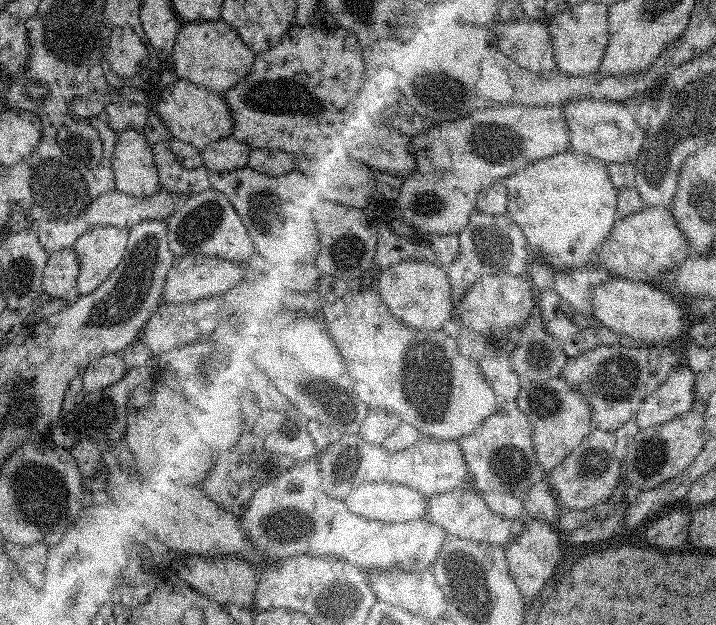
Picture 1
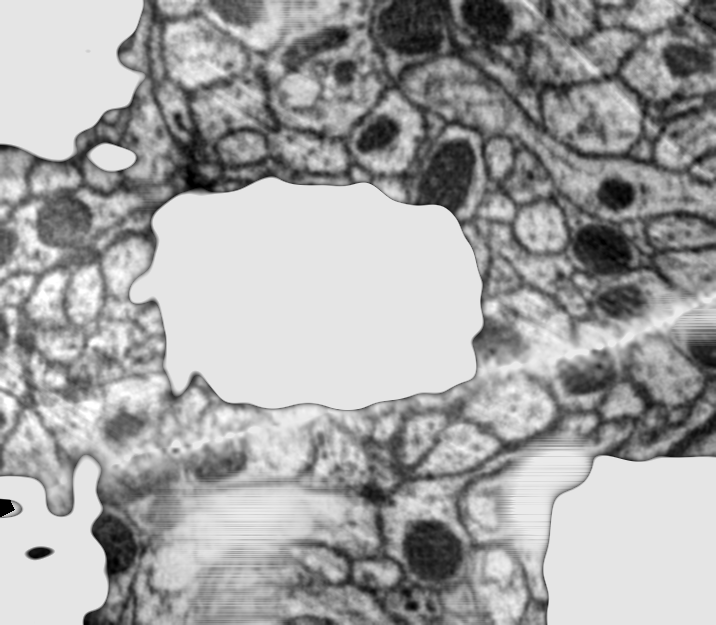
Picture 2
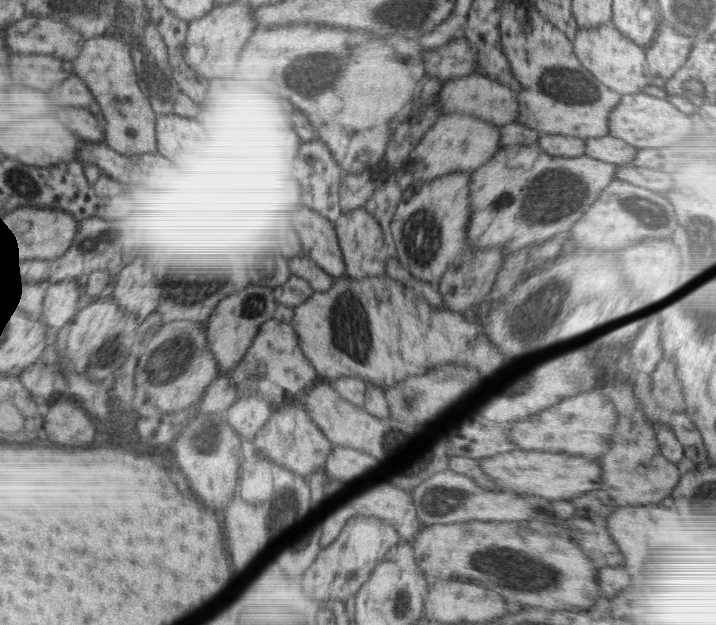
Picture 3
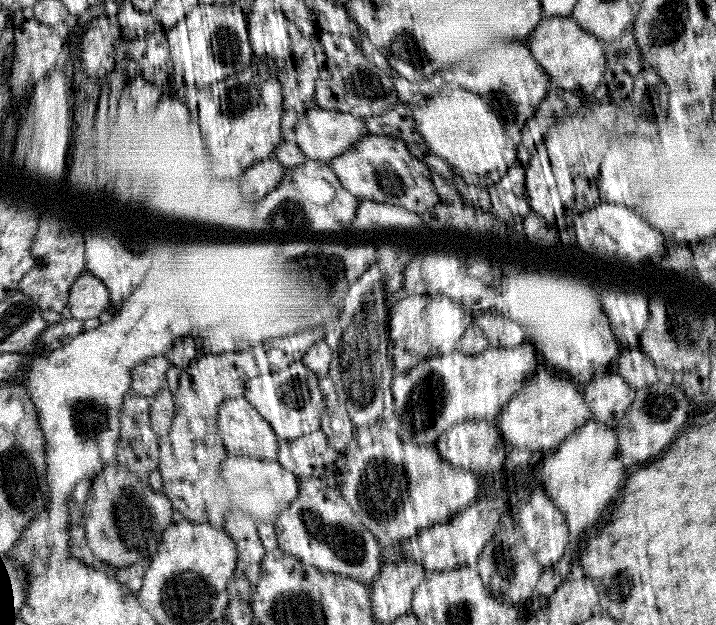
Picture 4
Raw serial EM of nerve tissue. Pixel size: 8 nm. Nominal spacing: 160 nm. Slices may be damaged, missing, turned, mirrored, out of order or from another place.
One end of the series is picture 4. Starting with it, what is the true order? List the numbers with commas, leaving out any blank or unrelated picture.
4, 3, 1, 2

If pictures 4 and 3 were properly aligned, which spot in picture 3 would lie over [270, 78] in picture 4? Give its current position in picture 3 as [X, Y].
[550, 63]

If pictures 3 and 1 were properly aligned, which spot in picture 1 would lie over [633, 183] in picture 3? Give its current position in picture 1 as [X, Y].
[206, 195]

